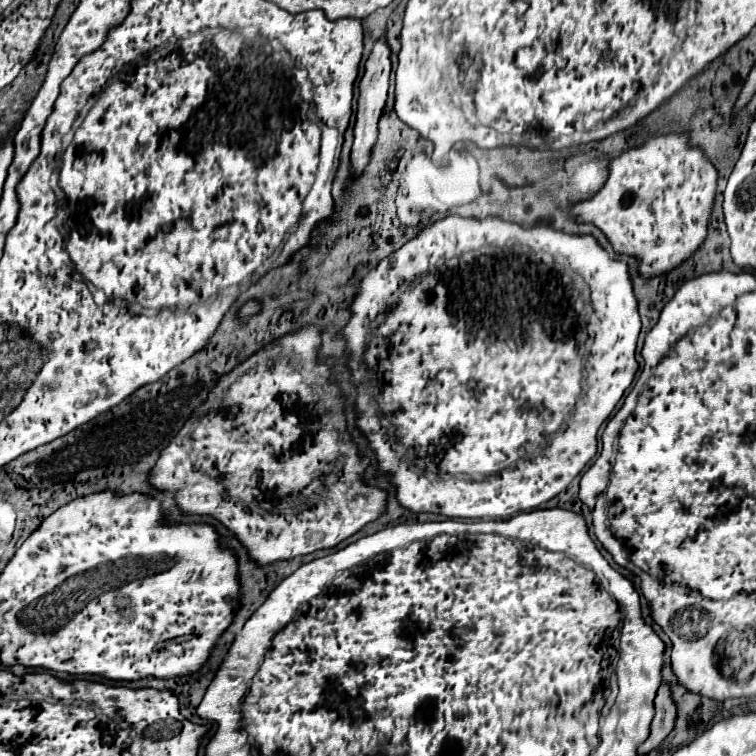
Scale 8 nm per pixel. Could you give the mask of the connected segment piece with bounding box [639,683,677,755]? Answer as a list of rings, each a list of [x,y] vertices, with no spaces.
[[[663,683],[655,697],[655,717],[651,723],[651,735],[645,743],[639,745],[639,755],[645,755],[645,753],[653,751],[655,747],[659,747],[663,743],[663,739],[673,731],[675,719],[677,719],[677,705],[671,699],[669,683]]]

